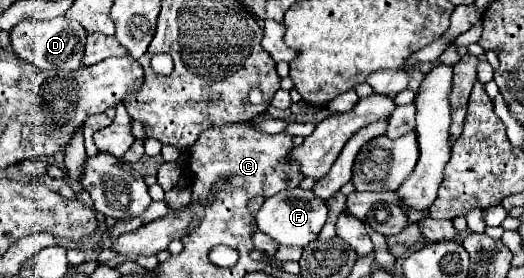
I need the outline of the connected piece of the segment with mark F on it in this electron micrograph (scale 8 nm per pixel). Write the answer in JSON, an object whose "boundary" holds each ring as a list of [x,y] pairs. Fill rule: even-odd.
{"boundary":[[[288,189],[280,191],[274,197],[268,197],[260,211],[256,213],[256,225],[262,233],[270,235],[274,241],[280,245],[288,247],[306,247],[312,243],[318,235],[322,225],[326,223],[326,203],[314,195],[314,191],[304,191],[304,189]]]}

